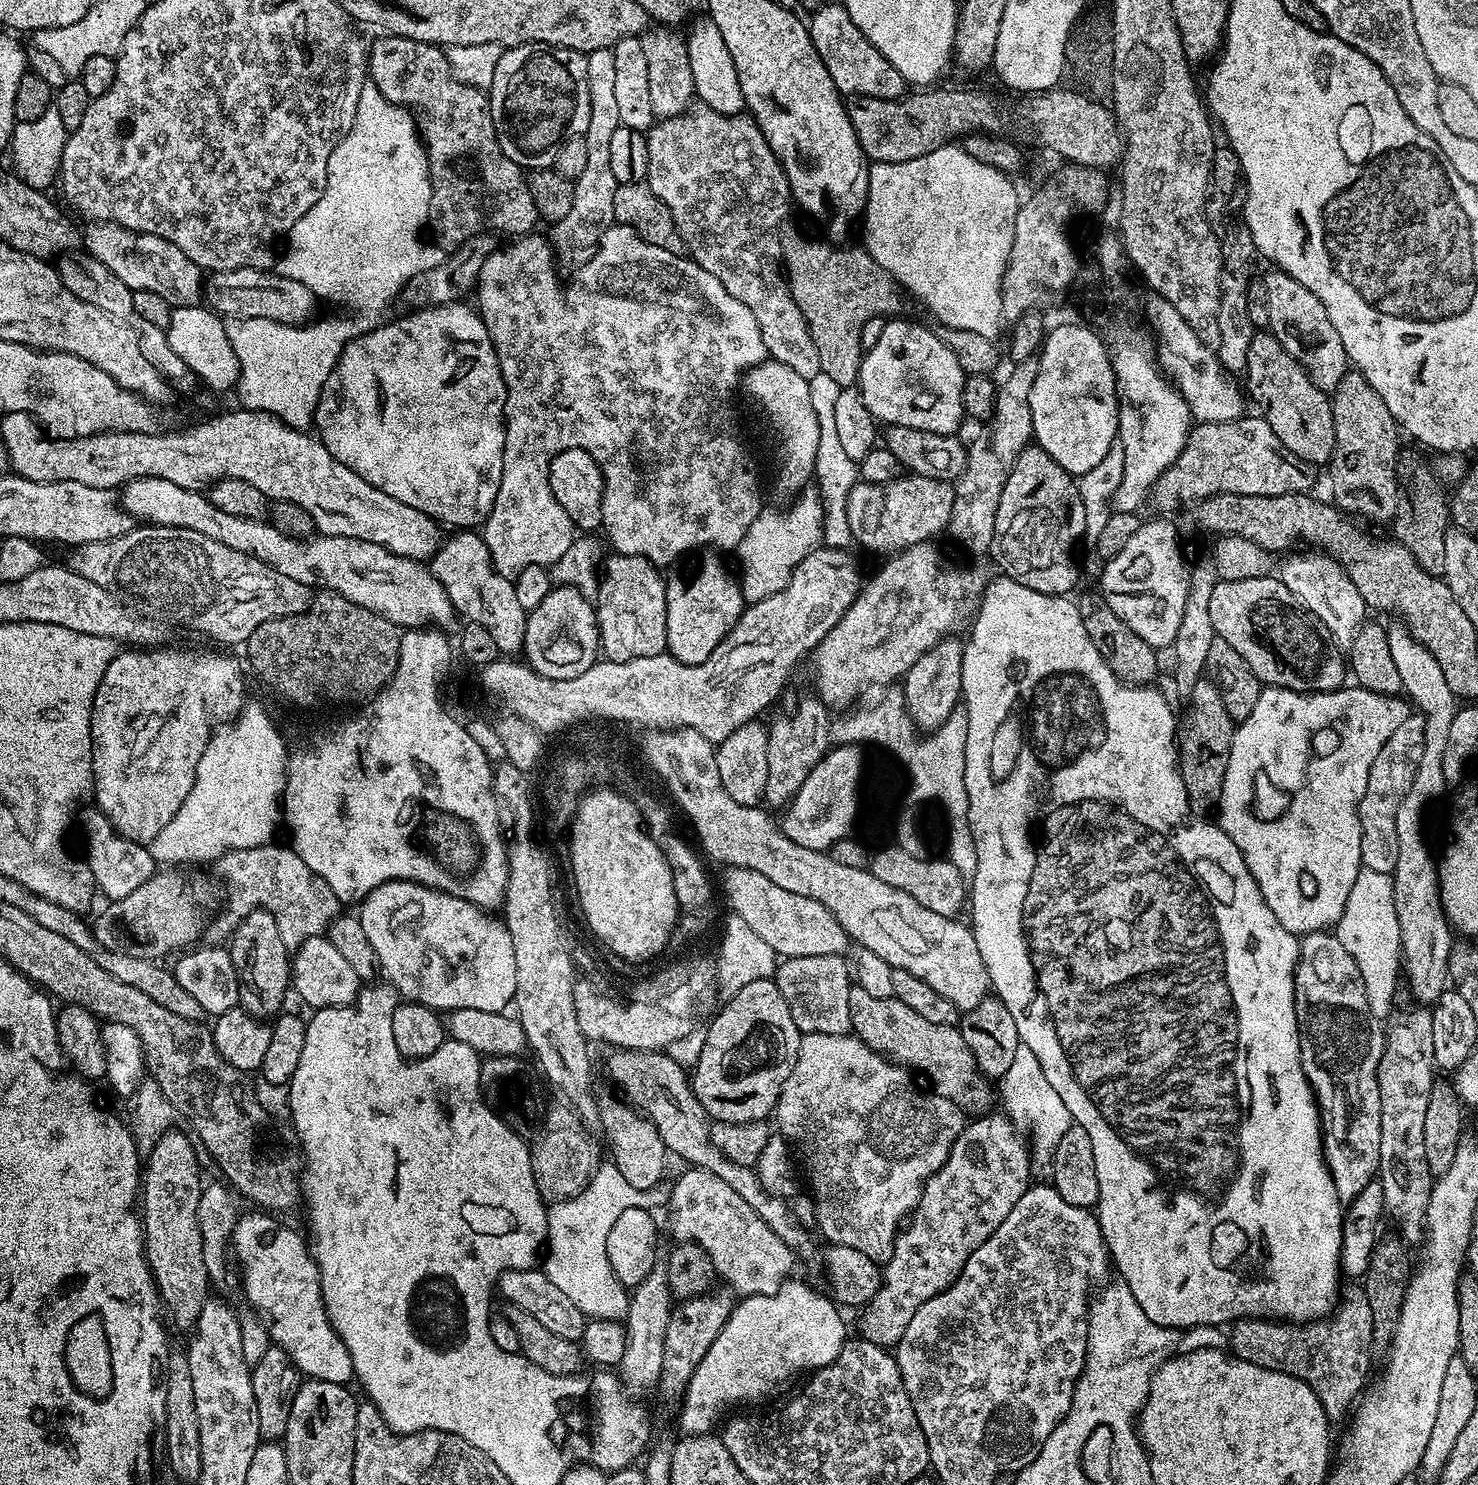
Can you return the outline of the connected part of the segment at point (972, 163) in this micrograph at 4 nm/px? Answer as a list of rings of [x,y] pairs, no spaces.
[[[955,143],[944,144],[922,158],[893,164],[873,163],[868,169],[868,197],[864,203],[863,247],[905,293],[913,292],[946,328],[972,328],[996,340],[1000,311],[1000,279],[1012,252],[1016,216],[1022,196],[1016,193],[1009,173],[978,162]]]

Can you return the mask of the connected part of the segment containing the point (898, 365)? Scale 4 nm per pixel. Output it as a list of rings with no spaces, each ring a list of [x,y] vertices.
[[[889,319],[878,342],[861,359],[858,387],[863,402],[879,423],[955,435],[964,422],[961,398],[966,374],[935,331],[904,319]]]

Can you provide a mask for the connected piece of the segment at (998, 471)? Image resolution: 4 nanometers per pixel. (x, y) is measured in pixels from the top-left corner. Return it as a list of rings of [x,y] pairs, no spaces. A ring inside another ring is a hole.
[[[1036,356],[1017,360],[1011,365],[1012,373],[1004,381],[1001,379],[996,389],[992,417],[979,425],[980,433],[972,441],[967,441],[968,457],[962,474],[954,481],[953,512],[946,536],[961,544],[972,556],[991,553],[994,517],[998,515],[998,502],[1002,502],[1002,486],[1006,486],[1006,478],[1010,478],[1018,454],[1033,443],[1030,390],[1034,390],[1039,365]]]

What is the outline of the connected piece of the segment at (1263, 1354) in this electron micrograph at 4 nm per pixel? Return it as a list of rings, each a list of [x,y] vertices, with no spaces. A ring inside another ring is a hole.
[[[1359,1283],[1343,1289],[1342,1295],[1334,1311],[1323,1320],[1312,1320],[1308,1324],[1293,1324],[1282,1320],[1267,1318],[1249,1318],[1235,1321],[1230,1328],[1230,1352],[1239,1360],[1254,1365],[1257,1370],[1275,1372],[1282,1376],[1292,1376],[1302,1380],[1314,1390],[1318,1402],[1329,1421],[1336,1422],[1349,1415],[1353,1406],[1359,1401],[1366,1385],[1369,1383],[1368,1367],[1374,1364],[1371,1352],[1371,1335],[1374,1332],[1369,1303],[1363,1287]]]

